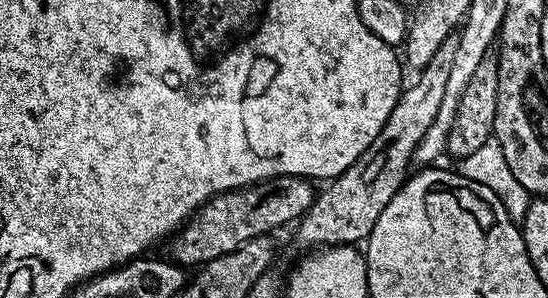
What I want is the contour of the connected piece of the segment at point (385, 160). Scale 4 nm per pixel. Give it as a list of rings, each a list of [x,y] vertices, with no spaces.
[[[452,34],[449,38],[445,38],[445,42],[441,42],[437,54],[433,54],[433,58],[429,58],[429,66],[425,66],[425,70],[421,70],[421,78],[417,78],[417,82],[406,85],[400,92],[399,98],[393,106],[393,114],[389,114],[385,126],[381,126],[381,134],[377,134],[377,138],[373,138],[373,142],[365,150],[365,154],[361,154],[361,158],[357,158],[357,162],[353,162],[353,166],[349,166],[349,170],[345,170],[340,176],[336,176],[334,180],[330,181],[324,187],[327,189],[323,193],[320,191],[314,197],[307,212],[297,221],[299,229],[296,230],[295,236],[299,239],[301,247],[307,248],[306,250],[322,250],[336,248],[342,244],[355,246],[366,241],[370,236],[377,218],[381,218],[381,210],[385,210],[385,206],[389,206],[389,198],[393,198],[393,194],[397,194],[397,190],[403,185],[405,175],[409,170],[407,167],[412,167],[415,151],[421,138],[425,138],[429,126],[433,126],[433,118],[437,118],[437,110],[441,110],[441,102],[445,99],[445,85],[449,82],[453,58],[457,55],[458,41],[458,35]]]

